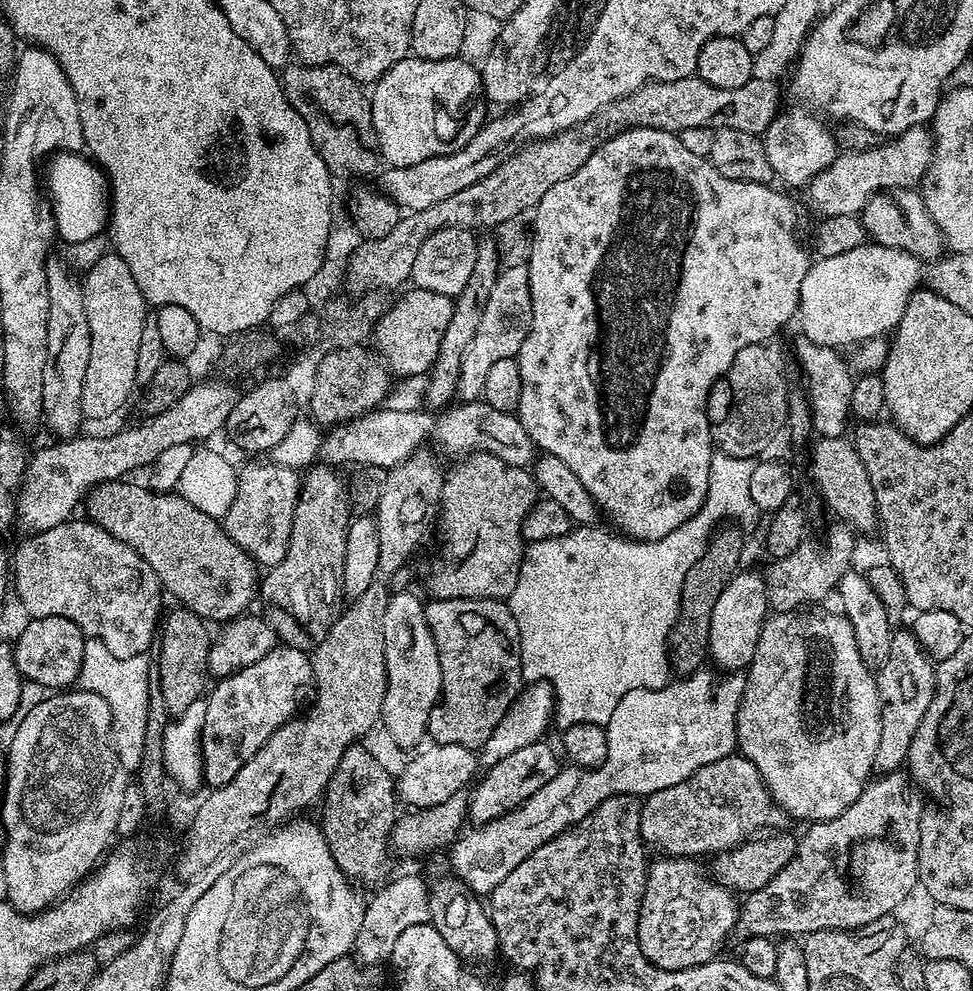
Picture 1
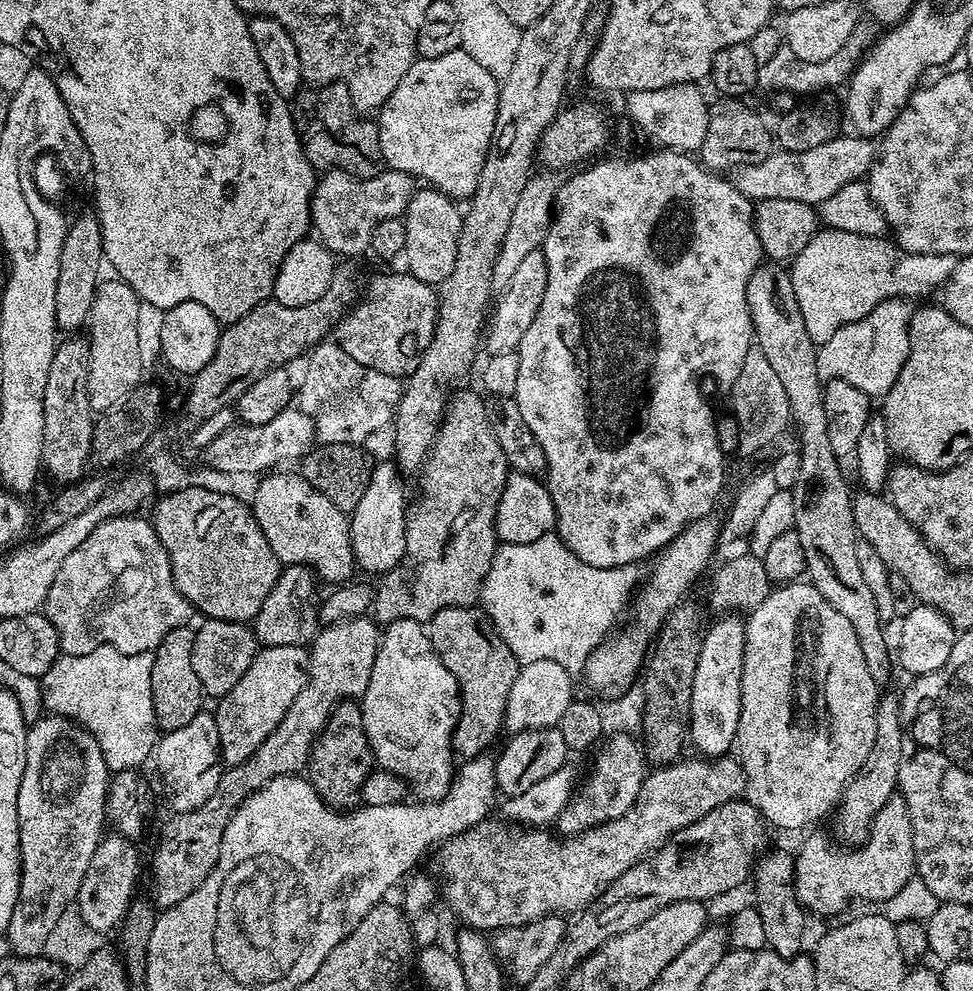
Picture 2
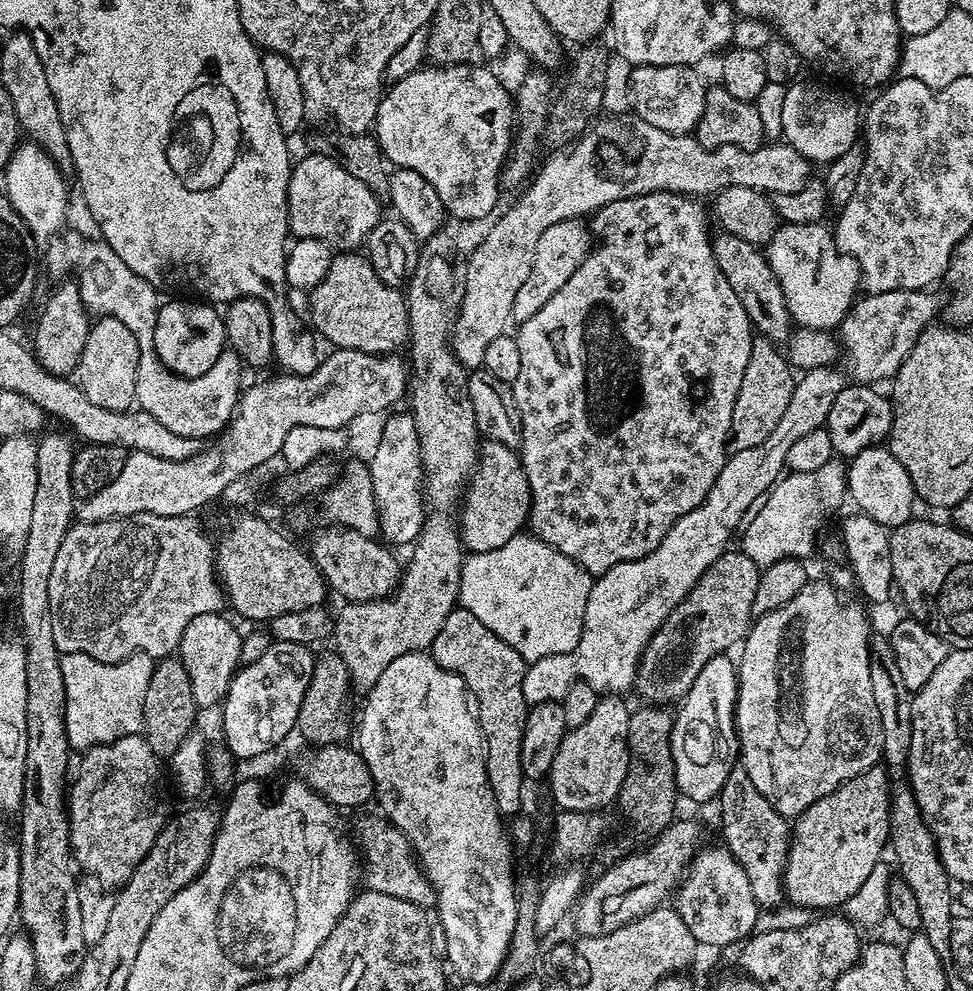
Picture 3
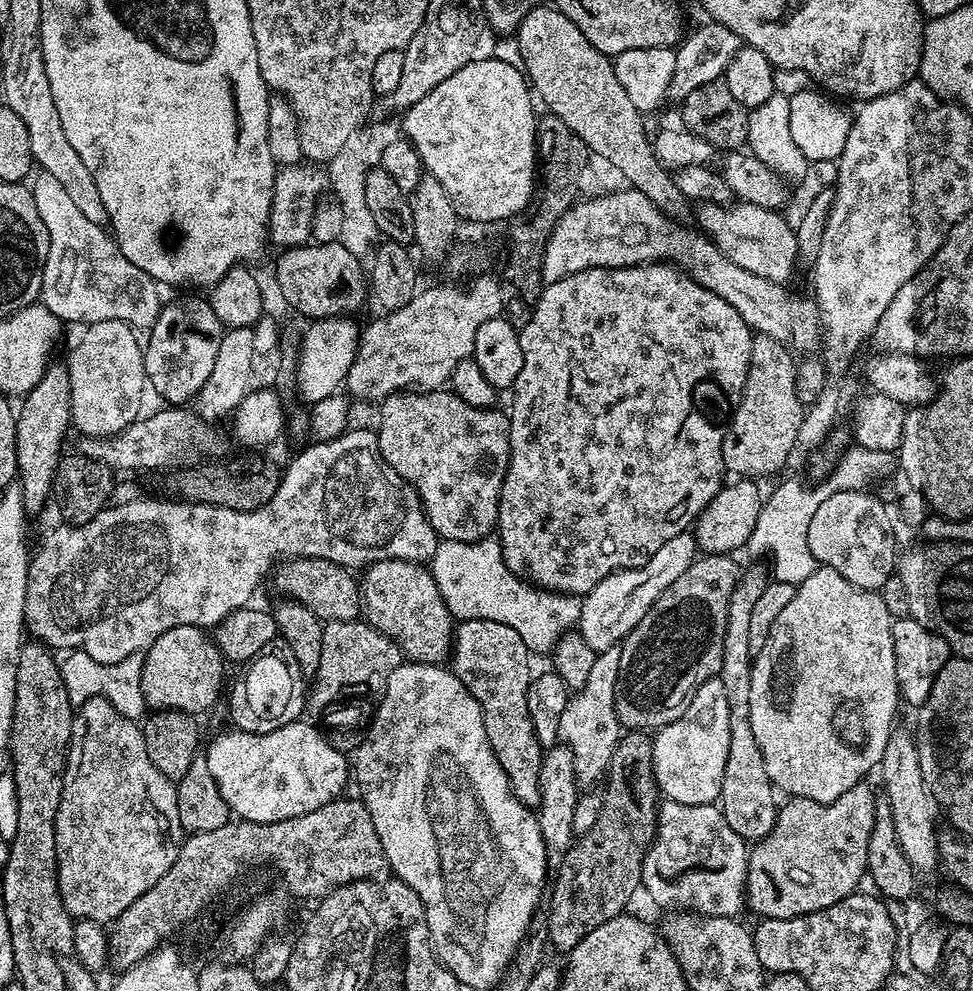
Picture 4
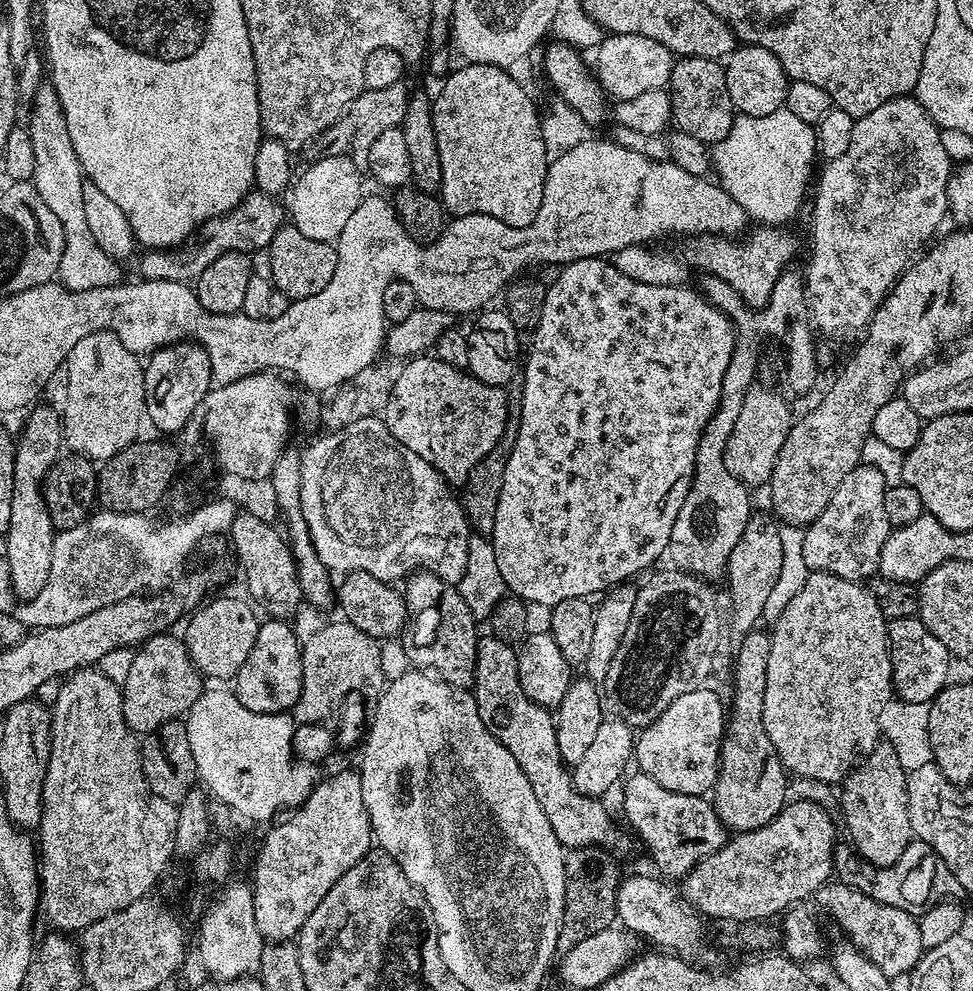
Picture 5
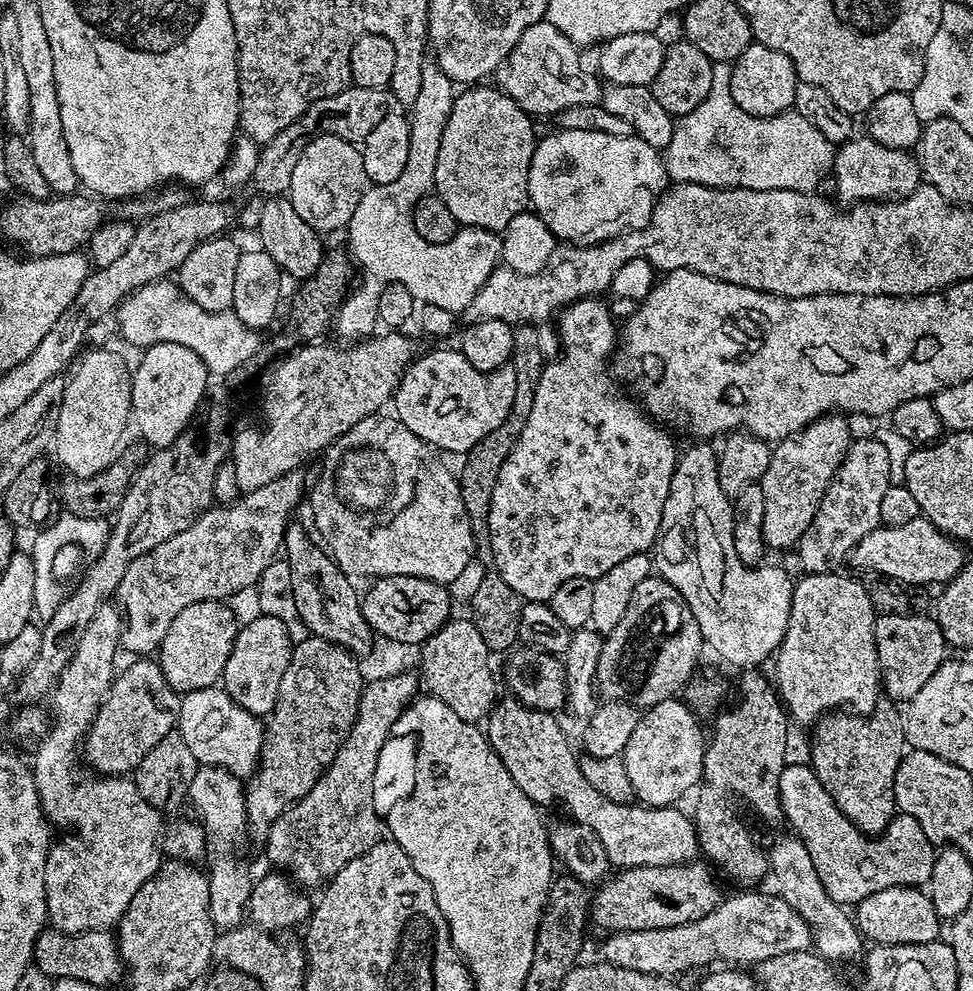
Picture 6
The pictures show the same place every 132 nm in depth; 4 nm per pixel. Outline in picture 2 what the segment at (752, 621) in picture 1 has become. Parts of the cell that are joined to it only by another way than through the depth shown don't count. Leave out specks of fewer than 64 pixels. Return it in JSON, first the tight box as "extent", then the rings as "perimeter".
{"extent":[687,614,746,758],"perimeter":[[[724,614],[707,625],[702,654],[698,654],[694,670],[694,694],[690,698],[687,731],[691,747],[693,744],[701,757],[724,758],[733,751],[740,717],[740,683],[745,650],[746,630],[739,615]]]}

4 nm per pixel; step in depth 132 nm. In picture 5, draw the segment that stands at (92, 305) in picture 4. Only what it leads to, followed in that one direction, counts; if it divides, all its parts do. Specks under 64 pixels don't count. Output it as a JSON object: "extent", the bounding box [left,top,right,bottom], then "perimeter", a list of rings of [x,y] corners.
{"extent":[27,82,121,292],"perimeter":[[[48,82],[42,83],[36,89],[32,101],[32,124],[27,125],[30,138],[34,142],[36,162],[32,180],[42,202],[50,206],[50,211],[56,215],[58,222],[62,222],[64,231],[64,253],[58,273],[59,283],[71,292],[111,288],[121,283],[121,265],[103,253],[90,234],[83,201],[86,177],[84,167],[80,165],[80,159],[74,150],[74,142],[70,138],[68,122],[64,117],[64,101],[61,100],[59,91]]]}

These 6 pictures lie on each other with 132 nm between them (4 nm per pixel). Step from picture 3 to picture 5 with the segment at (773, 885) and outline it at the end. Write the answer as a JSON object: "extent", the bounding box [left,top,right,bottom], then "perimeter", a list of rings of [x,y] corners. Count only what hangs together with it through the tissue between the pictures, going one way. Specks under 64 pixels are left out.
{"extent":[726,511,782,634],"perimeter":[[[753,511],[746,522],[746,530],[742,530],[742,538],[734,542],[728,559],[726,577],[728,592],[732,595],[732,628],[737,634],[749,632],[761,623],[766,598],[770,598],[770,590],[774,590],[774,582],[778,582],[778,570],[782,570],[781,525],[764,512]]]}

